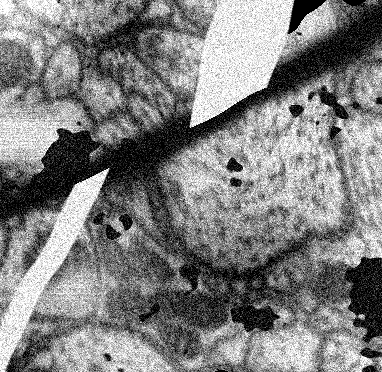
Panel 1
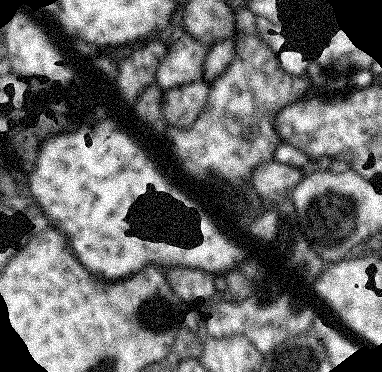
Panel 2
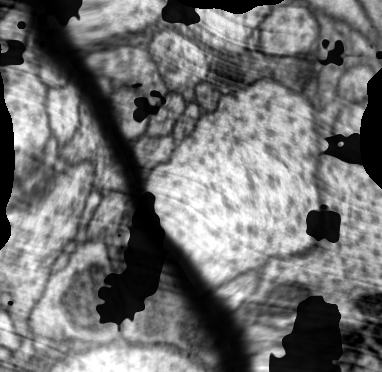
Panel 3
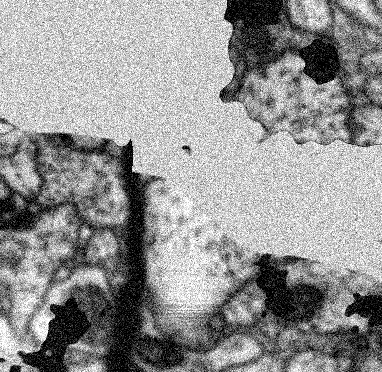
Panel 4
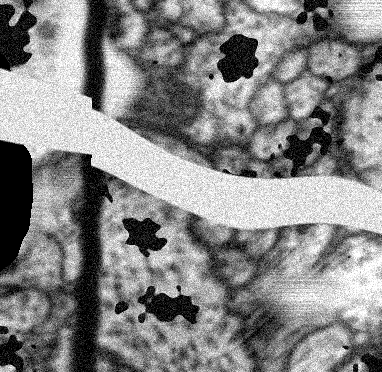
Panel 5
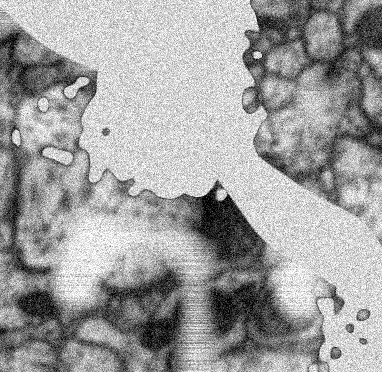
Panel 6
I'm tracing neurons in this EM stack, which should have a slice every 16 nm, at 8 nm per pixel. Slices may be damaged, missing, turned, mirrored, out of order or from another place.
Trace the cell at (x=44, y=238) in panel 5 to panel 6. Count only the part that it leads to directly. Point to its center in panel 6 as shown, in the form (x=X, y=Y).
(x=82, y=365)

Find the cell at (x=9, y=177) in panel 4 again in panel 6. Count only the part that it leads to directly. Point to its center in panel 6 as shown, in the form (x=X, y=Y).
(x=380, y=95)

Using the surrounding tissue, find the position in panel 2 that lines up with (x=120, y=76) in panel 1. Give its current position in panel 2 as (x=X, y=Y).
(x=150, y=70)

